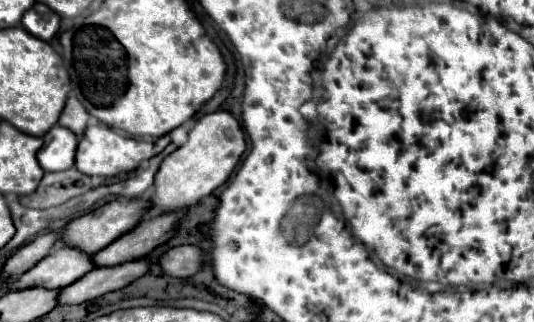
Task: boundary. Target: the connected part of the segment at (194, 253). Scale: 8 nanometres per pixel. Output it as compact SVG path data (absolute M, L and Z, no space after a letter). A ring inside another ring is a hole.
M194 245L172 247L160 255L158 267L170 277L192 277L202 265L202 251Z

